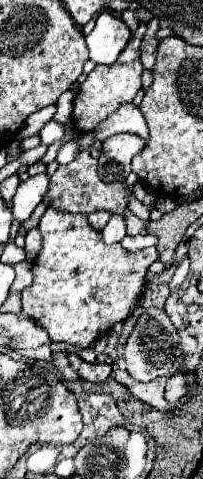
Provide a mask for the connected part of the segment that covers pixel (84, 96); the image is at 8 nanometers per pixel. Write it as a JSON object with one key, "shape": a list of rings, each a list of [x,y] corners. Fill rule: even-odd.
{"shape":[[[140,24],[138,30],[134,32],[134,38],[132,42],[128,44],[128,48],[118,56],[118,60],[112,64],[112,66],[96,66],[88,76],[86,80],[80,84],[80,90],[74,98],[74,110],[72,110],[72,122],[74,126],[80,130],[80,132],[90,132],[92,128],[96,128],[98,122],[102,122],[108,114],[112,114],[120,104],[124,102],[132,102],[136,92],[142,88],[142,82],[140,82],[140,74],[142,74],[142,64],[138,60],[138,46],[140,46],[140,40],[146,32],[146,26]]]}

